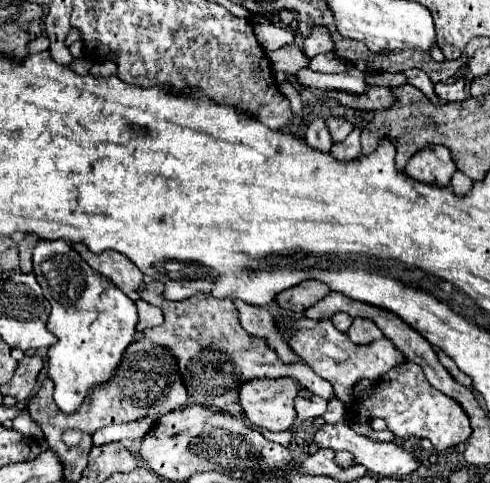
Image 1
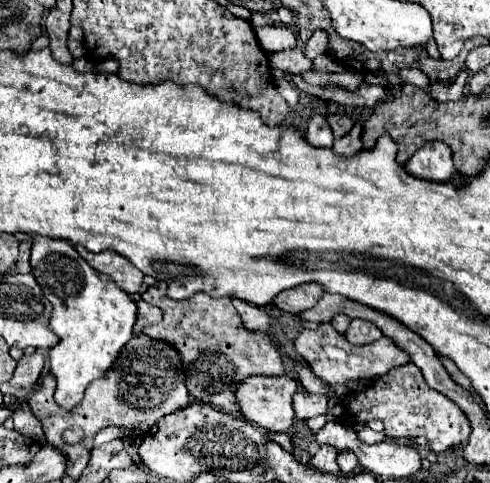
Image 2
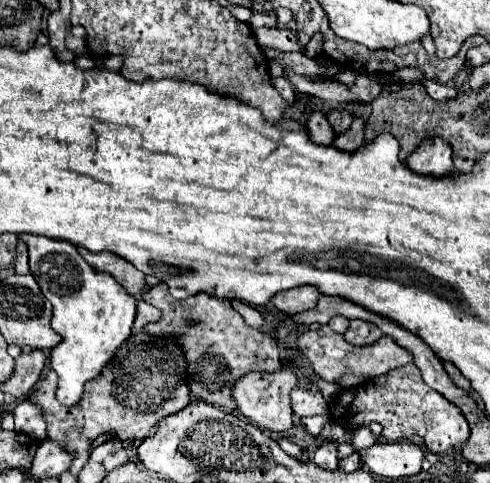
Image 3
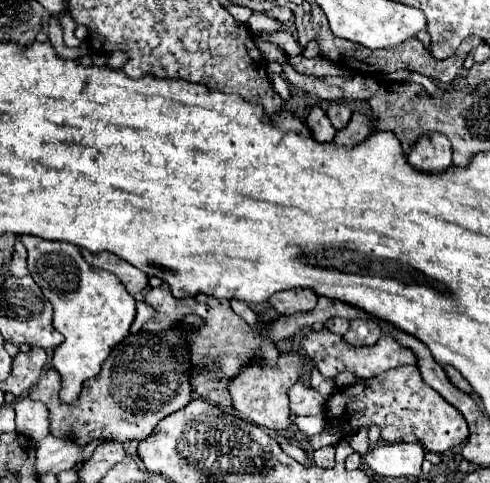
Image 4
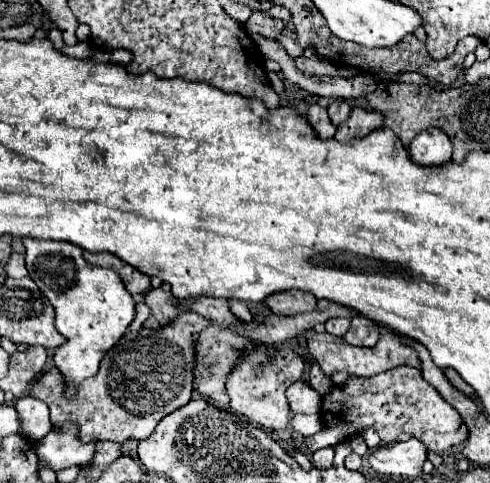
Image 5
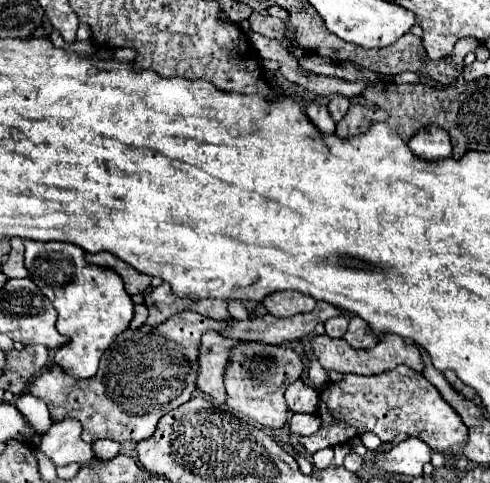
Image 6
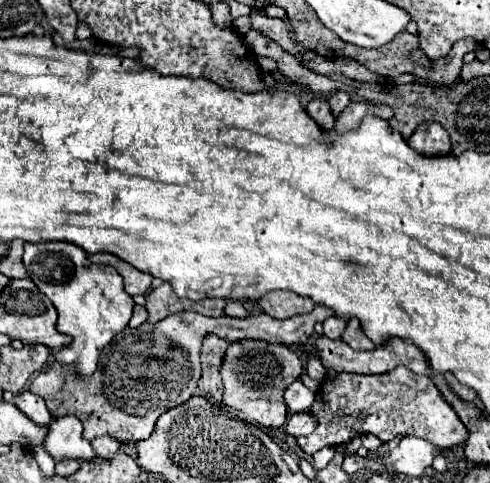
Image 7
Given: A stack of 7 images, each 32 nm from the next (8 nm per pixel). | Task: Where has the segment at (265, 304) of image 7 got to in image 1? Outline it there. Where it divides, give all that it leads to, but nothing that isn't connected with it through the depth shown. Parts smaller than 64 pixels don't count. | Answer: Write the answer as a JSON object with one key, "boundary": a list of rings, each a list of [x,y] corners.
{"boundary":[[[308,280],[304,284],[298,284],[294,288],[280,292],[280,296],[276,296],[276,304],[280,308],[292,310],[292,312],[304,312],[310,306],[314,306],[320,298],[324,298],[328,292],[330,290],[326,284],[322,284],[318,280]]]}

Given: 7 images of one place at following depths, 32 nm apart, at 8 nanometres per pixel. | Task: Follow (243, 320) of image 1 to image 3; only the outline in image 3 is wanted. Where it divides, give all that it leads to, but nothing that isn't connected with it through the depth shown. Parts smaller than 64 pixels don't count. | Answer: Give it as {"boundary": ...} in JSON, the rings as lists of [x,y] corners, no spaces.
{"boundary":[[[234,300],[232,306],[234,306],[234,310],[246,320],[248,326],[260,328],[260,326],[264,324],[264,316],[262,316],[258,310],[254,310],[252,306],[248,306],[248,304],[244,304],[244,302],[238,302],[238,300]]]}

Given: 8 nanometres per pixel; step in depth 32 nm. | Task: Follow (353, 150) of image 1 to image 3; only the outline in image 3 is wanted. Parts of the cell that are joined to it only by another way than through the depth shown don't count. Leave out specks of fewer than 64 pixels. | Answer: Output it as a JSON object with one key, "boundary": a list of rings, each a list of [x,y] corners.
{"boundary":[[[356,116],[356,118],[352,120],[352,126],[348,128],[348,132],[342,132],[340,136],[334,138],[334,146],[336,146],[338,150],[346,150],[346,152],[356,150],[358,146],[364,144],[364,130],[366,130],[364,120]]]}

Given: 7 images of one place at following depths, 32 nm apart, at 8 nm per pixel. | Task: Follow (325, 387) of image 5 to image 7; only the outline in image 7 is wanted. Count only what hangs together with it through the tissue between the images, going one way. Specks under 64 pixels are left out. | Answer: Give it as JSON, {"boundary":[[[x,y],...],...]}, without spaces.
{"boundary":[[[308,356],[308,364],[306,364],[306,372],[308,376],[312,376],[316,382],[322,382],[326,378],[326,368],[322,366],[322,362],[318,358]]]}

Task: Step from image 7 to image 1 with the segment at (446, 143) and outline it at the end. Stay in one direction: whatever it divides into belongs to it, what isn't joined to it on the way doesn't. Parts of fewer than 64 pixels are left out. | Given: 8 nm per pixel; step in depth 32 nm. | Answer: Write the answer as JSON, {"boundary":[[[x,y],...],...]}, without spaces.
{"boundary":[[[436,144],[434,148],[422,148],[420,152],[416,152],[406,164],[404,172],[420,182],[448,186],[452,174],[456,172],[456,166],[452,162],[448,148]]]}

